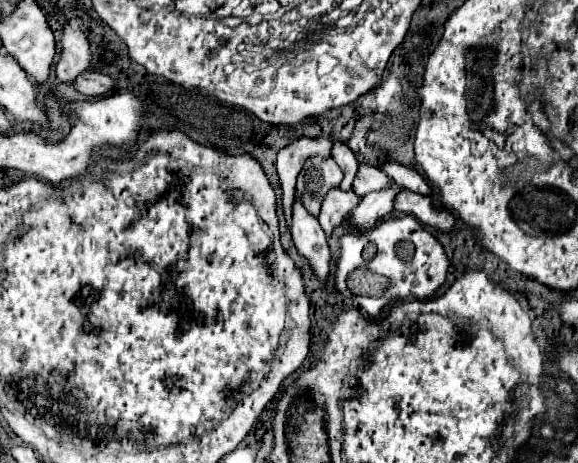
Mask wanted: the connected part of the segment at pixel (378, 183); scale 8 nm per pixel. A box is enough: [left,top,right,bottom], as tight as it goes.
[354,165,394,197]

